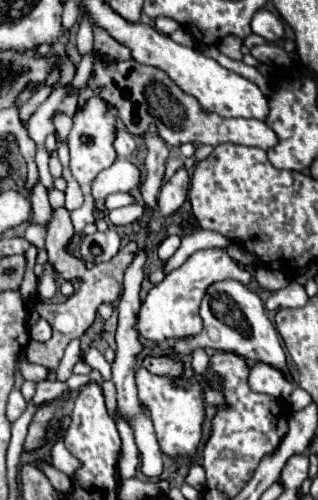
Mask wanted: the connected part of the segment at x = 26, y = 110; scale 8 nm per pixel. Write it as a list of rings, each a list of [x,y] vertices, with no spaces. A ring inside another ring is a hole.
[[[52,76],[52,80],[48,80],[48,84],[44,84],[44,88],[40,88],[40,90],[20,108],[20,120],[26,120],[26,118],[28,118],[28,116],[50,96],[50,92],[54,90],[52,84],[56,84],[56,76]]]

